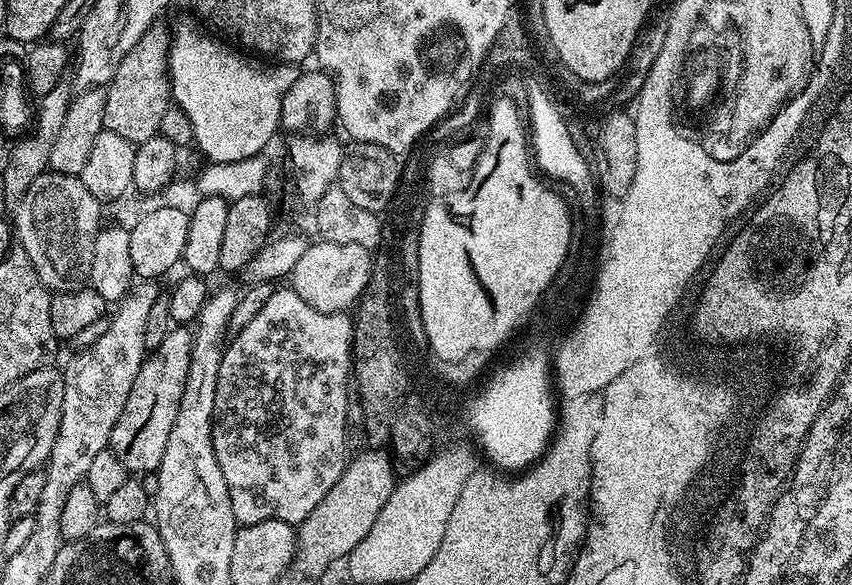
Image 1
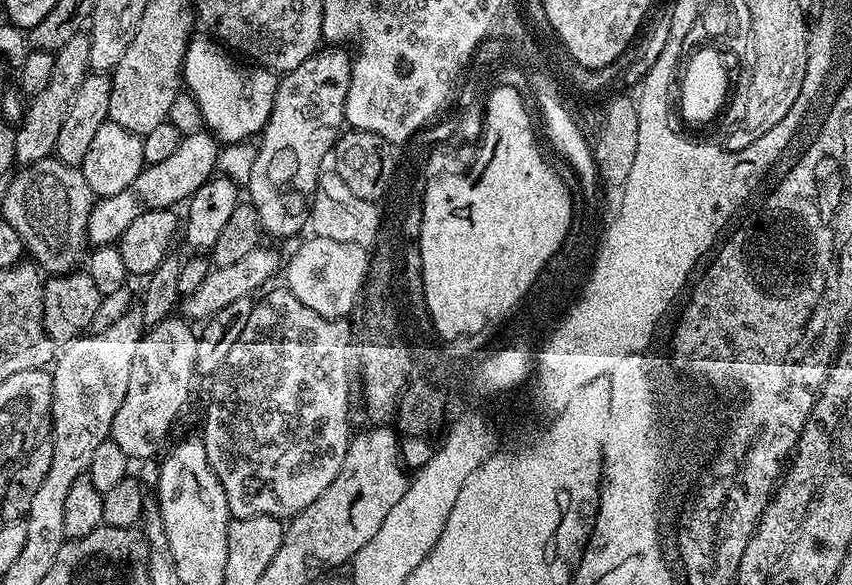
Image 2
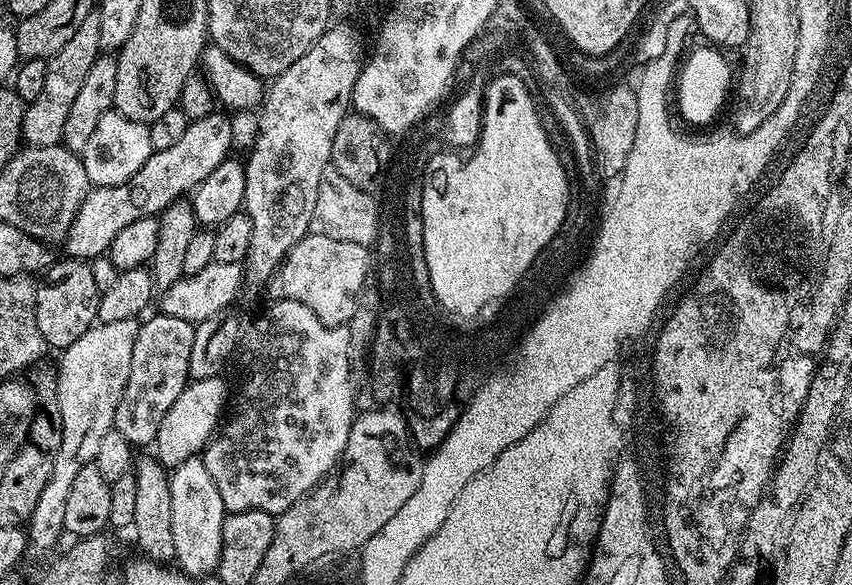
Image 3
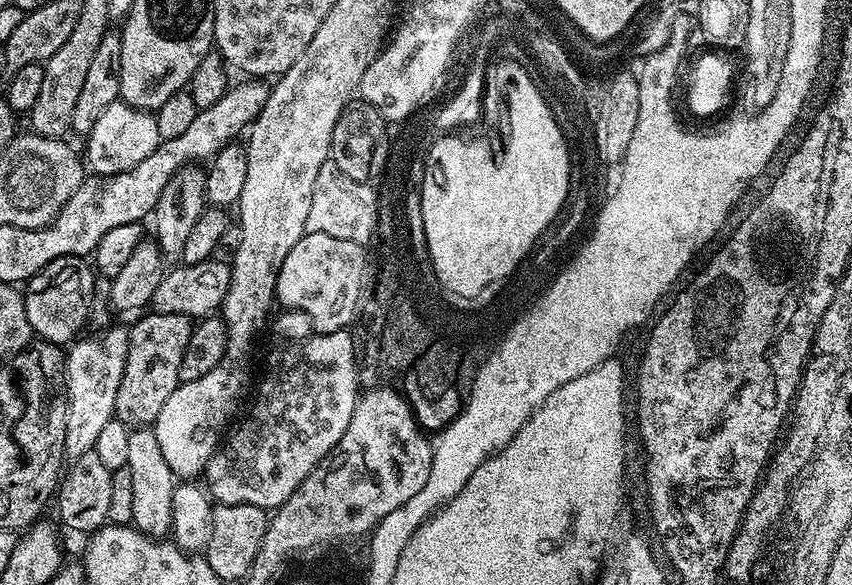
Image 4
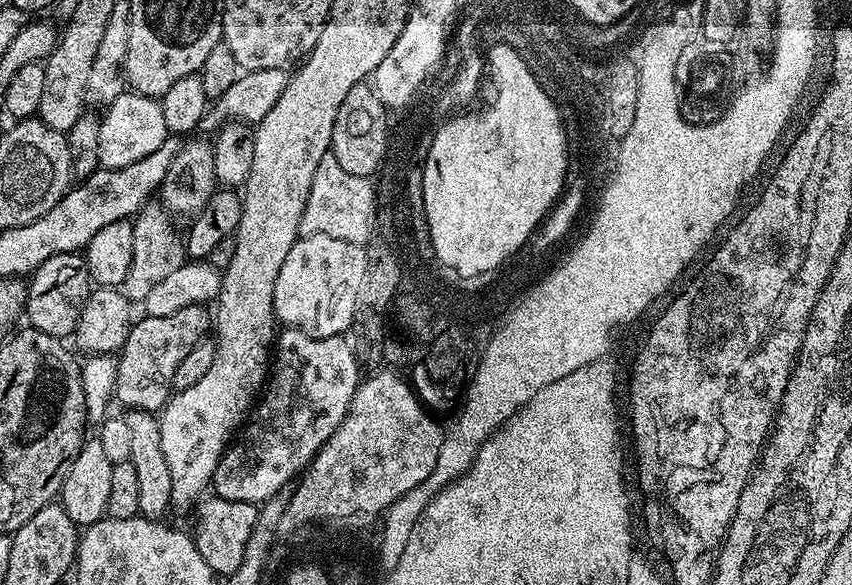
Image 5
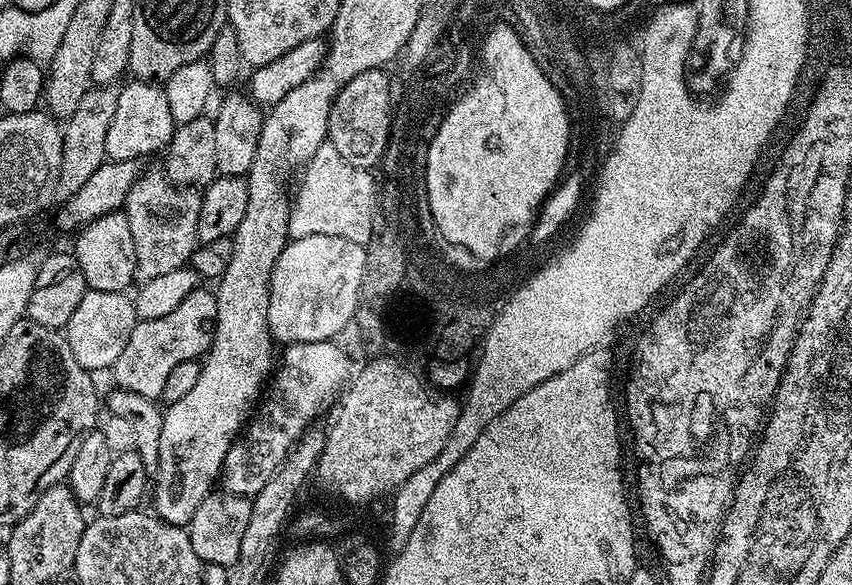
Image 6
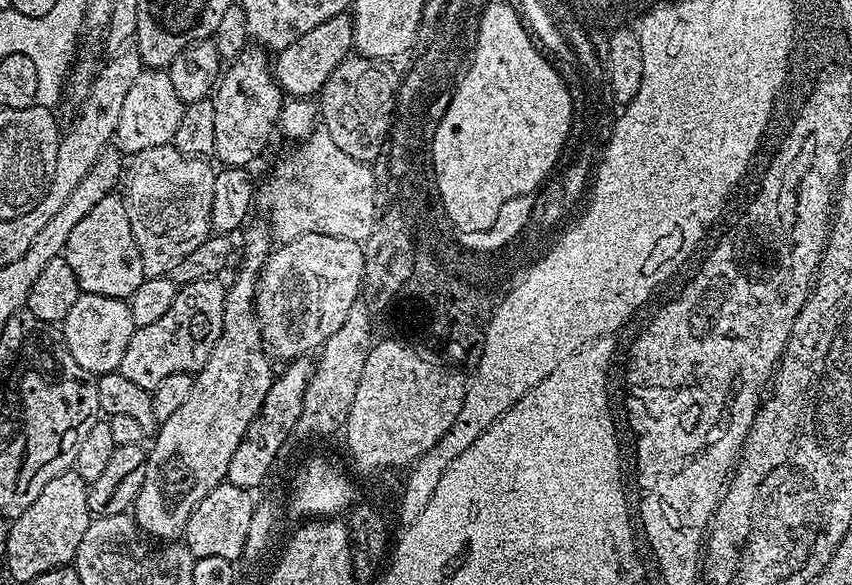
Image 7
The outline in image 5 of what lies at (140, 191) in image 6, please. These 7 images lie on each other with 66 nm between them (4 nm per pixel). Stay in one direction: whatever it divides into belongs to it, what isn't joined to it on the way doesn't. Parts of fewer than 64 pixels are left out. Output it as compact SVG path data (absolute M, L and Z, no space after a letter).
M149 202L136 213L132 220L134 230L134 254L126 278L118 285L119 291L129 302L142 302L158 282L162 282L171 272L178 270L186 262L186 240L176 233L173 217L169 216L164 205Z

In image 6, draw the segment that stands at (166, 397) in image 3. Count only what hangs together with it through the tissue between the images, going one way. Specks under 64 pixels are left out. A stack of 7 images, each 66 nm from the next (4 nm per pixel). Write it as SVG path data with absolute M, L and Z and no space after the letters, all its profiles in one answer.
M198 286L186 298L182 298L175 310L170 310L163 318L142 320L128 331L130 338L118 362L114 362L110 375L116 379L115 385L126 390L134 390L134 394L142 394L146 398L156 400L163 397L166 378L178 362L200 360L212 346L216 333L218 318L218 302L215 291Z

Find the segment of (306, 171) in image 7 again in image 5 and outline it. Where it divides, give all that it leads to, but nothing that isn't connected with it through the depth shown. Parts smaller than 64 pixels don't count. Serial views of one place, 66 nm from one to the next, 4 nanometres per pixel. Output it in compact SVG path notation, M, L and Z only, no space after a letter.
M331 154L324 156L322 162L318 162L314 182L306 198L306 210L300 223L301 233L306 236L326 234L326 238L342 238L342 242L364 246L372 239L375 225L376 189L373 181L369 177L342 170Z

